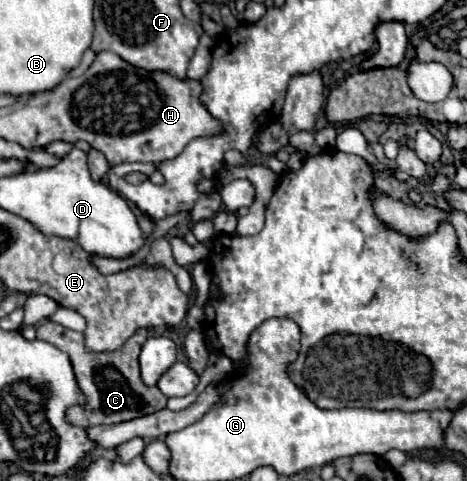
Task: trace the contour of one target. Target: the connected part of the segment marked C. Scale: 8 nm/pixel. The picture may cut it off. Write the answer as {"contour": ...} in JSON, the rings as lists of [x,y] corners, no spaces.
{"contour":[[[44,321],[42,325],[36,327],[36,337],[52,343],[60,351],[66,351],[74,375],[78,381],[78,387],[82,395],[86,397],[84,405],[72,405],[66,409],[66,421],[70,425],[78,427],[92,427],[92,425],[114,425],[122,421],[130,421],[154,411],[160,411],[166,407],[166,397],[160,393],[158,387],[148,387],[144,385],[140,377],[140,365],[138,365],[138,355],[144,345],[144,339],[148,337],[146,329],[138,329],[126,343],[120,347],[116,353],[88,353],[84,349],[84,337],[78,331],[66,329],[60,323],[54,321]]]}

